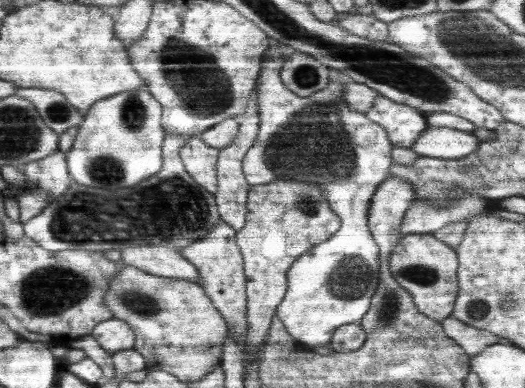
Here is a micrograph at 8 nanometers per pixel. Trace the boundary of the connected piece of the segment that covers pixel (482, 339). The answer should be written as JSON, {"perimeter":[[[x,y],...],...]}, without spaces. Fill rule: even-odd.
{"perimeter":[[[451,314],[440,323],[447,335],[457,341],[470,354],[471,358],[476,354],[481,354],[486,346],[506,341],[488,330],[470,326],[454,318]]]}

